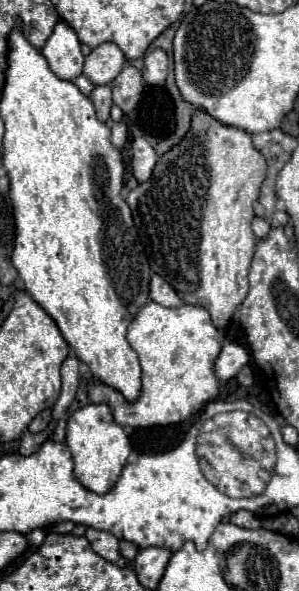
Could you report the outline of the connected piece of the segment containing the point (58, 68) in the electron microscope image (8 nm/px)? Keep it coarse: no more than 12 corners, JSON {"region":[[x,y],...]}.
{"region":[[56,24],[42,54],[58,78],[82,74],[76,32]]}

